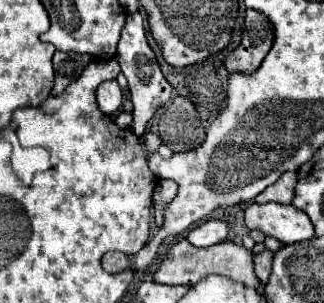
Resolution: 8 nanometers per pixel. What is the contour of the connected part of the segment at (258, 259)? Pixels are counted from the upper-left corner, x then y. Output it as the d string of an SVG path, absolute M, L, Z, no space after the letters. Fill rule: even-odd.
M265 249L265 251L261 251L259 255L255 255L255 273L257 273L257 277L261 279L263 285L265 285L267 279L269 279L271 263L273 263L273 251Z

